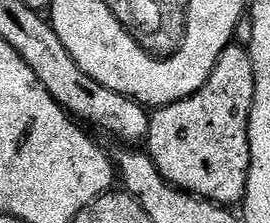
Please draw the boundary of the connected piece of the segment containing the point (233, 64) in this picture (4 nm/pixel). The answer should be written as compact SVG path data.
M231 43L220 55L214 70L202 87L183 101L164 105L153 110L150 119L150 136L148 152L160 175L169 185L191 193L194 197L202 197L215 205L230 207L241 202L246 196L246 180L250 166L250 144L248 143L248 119L254 102L254 72L249 48L242 48Z

